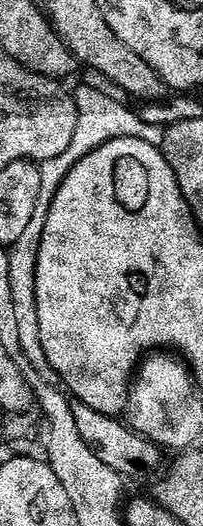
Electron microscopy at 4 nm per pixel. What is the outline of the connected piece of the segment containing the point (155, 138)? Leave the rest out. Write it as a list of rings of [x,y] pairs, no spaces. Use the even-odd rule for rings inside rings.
[[[85,84],[82,85],[81,91],[76,91],[75,97],[77,99],[77,127],[75,136],[71,140],[71,148],[67,148],[67,152],[63,152],[63,156],[55,156],[55,160],[40,163],[43,176],[41,205],[45,208],[53,203],[53,197],[59,192],[63,180],[67,180],[71,168],[75,168],[75,164],[79,164],[79,160],[85,157],[91,148],[100,143],[120,138],[142,138],[154,144],[160,143],[163,138],[162,127],[147,124],[141,118],[140,113],[133,111],[132,114],[132,109],[129,106],[113,103],[102,90],[93,90]]]

